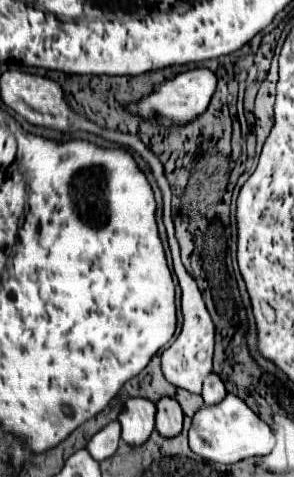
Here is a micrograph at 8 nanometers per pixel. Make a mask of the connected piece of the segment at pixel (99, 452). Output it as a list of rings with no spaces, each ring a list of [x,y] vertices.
[[[114,421],[104,429],[100,429],[96,435],[92,435],[86,449],[92,455],[92,459],[104,461],[110,455],[114,455],[114,451],[118,449],[118,443],[120,443],[120,423]]]

